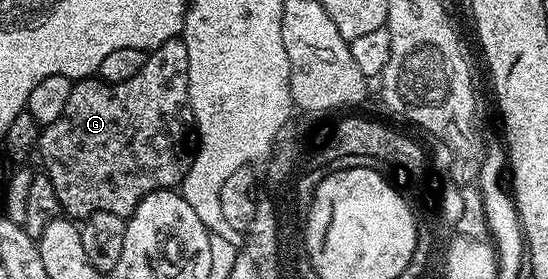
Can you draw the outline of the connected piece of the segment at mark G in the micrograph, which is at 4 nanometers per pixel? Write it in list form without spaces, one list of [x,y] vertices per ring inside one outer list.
[[[177,37],[166,41],[161,47],[156,48],[144,60],[144,67],[130,81],[121,83],[106,83],[99,77],[89,77],[73,82],[70,101],[66,101],[66,109],[62,109],[62,117],[58,121],[47,124],[41,130],[38,144],[38,159],[44,162],[43,174],[48,176],[49,181],[54,185],[54,193],[60,202],[61,212],[73,221],[83,221],[94,213],[105,211],[115,215],[129,216],[134,213],[138,204],[151,193],[151,191],[163,191],[175,188],[183,184],[184,175],[188,172],[186,155],[184,159],[184,134],[190,131],[190,124],[193,122],[192,109],[188,106],[188,70],[190,69],[190,57],[186,53],[186,45],[183,38]]]

